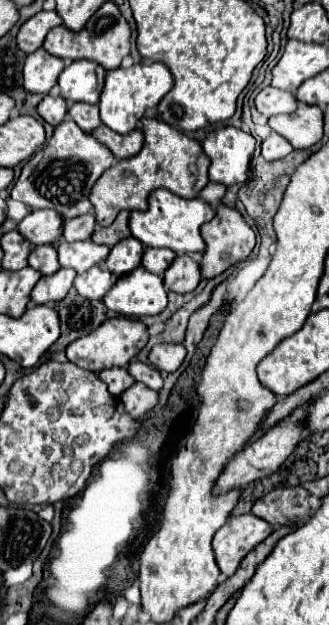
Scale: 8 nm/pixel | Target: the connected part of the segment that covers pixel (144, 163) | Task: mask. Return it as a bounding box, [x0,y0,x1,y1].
[90,118,210,226]

